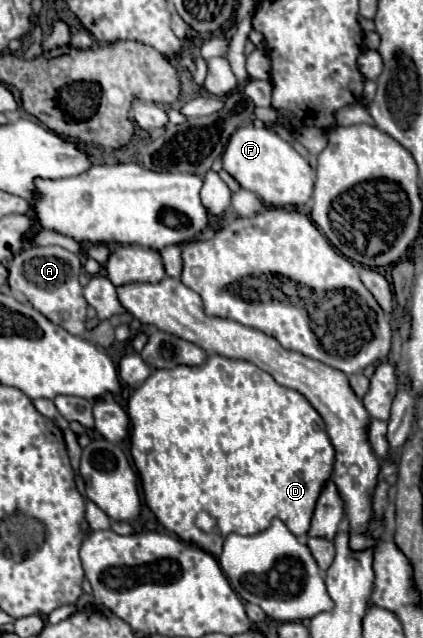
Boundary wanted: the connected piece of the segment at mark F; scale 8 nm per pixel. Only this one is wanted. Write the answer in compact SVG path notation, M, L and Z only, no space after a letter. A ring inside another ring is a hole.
M254 125L236 129L222 155L222 165L242 185L242 189L258 193L260 199L274 207L304 205L314 191L314 169L308 159L296 153L296 149L276 133Z

